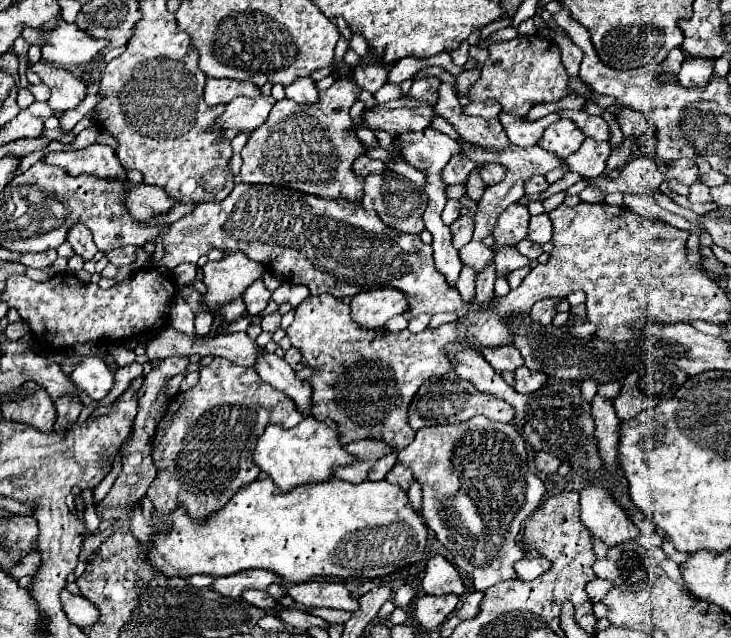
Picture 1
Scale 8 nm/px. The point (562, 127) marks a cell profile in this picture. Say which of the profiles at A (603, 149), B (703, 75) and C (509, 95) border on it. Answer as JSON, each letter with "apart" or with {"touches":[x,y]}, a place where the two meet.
{"A":{"touches":[575,150]},"B":"apart","C":"apart"}

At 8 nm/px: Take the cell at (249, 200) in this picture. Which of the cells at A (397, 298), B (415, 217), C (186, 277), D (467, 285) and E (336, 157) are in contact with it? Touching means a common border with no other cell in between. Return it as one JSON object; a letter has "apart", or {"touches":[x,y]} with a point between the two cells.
{"A":{"touches":[386,287]},"B":{"touches":[384,222]},"C":{"touches":[181,264]},"D":{"touches":[461,296]},"E":{"touches":[301,192]}}

